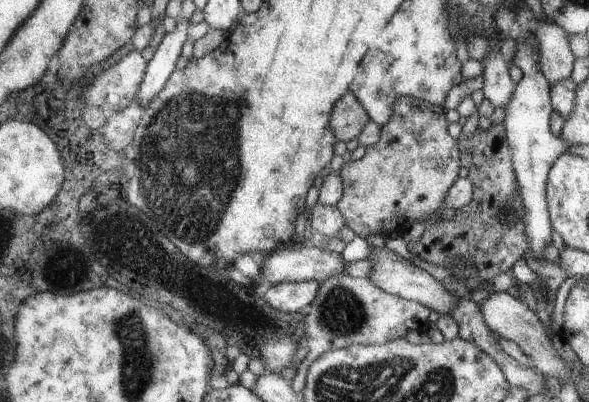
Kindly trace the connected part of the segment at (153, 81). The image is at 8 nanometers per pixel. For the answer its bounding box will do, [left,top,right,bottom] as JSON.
[137,17,190,108]

